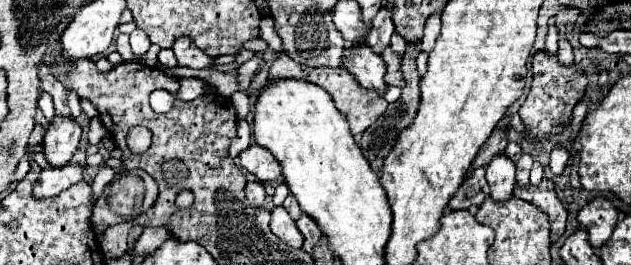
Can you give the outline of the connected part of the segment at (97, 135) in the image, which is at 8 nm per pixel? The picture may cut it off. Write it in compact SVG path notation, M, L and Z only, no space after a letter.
M93 117L88 124L88 141L92 145L98 145L107 133L99 117Z

